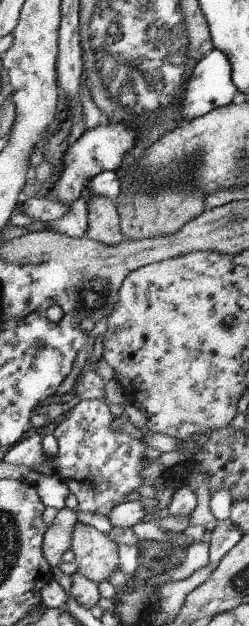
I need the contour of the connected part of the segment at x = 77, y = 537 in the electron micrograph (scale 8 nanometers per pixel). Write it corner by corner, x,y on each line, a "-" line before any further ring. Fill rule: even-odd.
76,522
70,538
70,551
74,555
76,572
92,583
106,581
111,573
119,570
117,546
94,527

